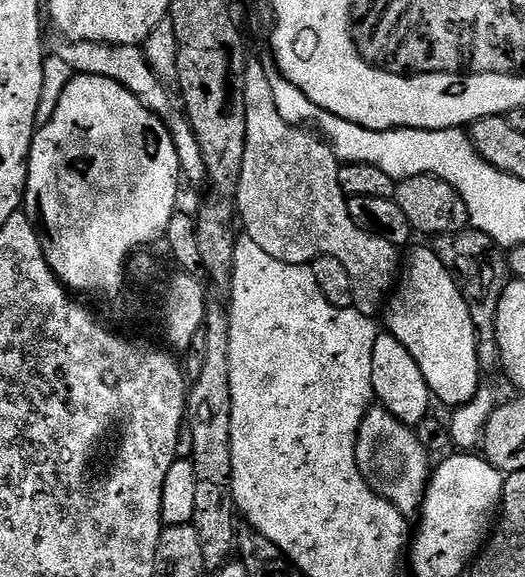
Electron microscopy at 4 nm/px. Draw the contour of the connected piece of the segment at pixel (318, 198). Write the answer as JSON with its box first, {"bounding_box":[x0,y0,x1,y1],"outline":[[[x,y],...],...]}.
{"bounding_box":[236,60,400,315],"outline":[[[254,60],[247,61],[244,72],[244,112],[246,143],[236,214],[239,219],[242,217],[245,237],[256,240],[268,256],[276,256],[284,264],[304,266],[323,256],[340,260],[348,268],[348,276],[352,276],[353,309],[377,315],[377,310],[379,313],[387,305],[400,277],[399,247],[352,224],[348,199],[340,188],[340,163],[334,150],[313,129],[288,124],[276,112],[266,66]]]}

